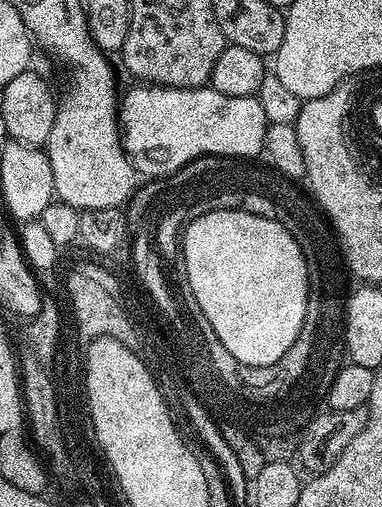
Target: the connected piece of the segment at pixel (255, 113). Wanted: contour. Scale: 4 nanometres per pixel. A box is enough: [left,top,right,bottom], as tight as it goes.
[118,83,268,178]

